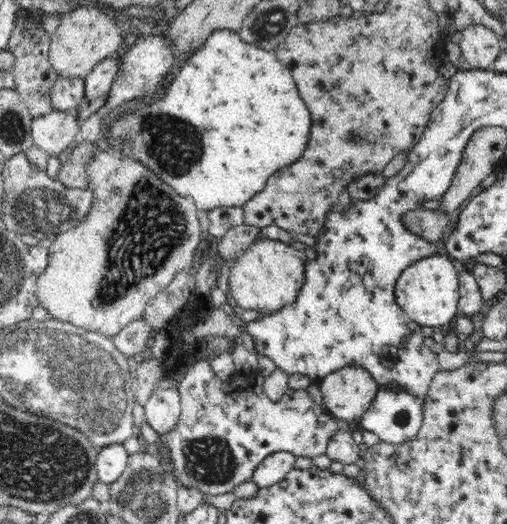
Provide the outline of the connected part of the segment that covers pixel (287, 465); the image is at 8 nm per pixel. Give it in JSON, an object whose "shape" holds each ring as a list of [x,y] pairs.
{"shape":[[[288,452],[273,453],[254,471],[250,481],[259,488],[270,487],[293,471],[295,462],[296,456]]]}

